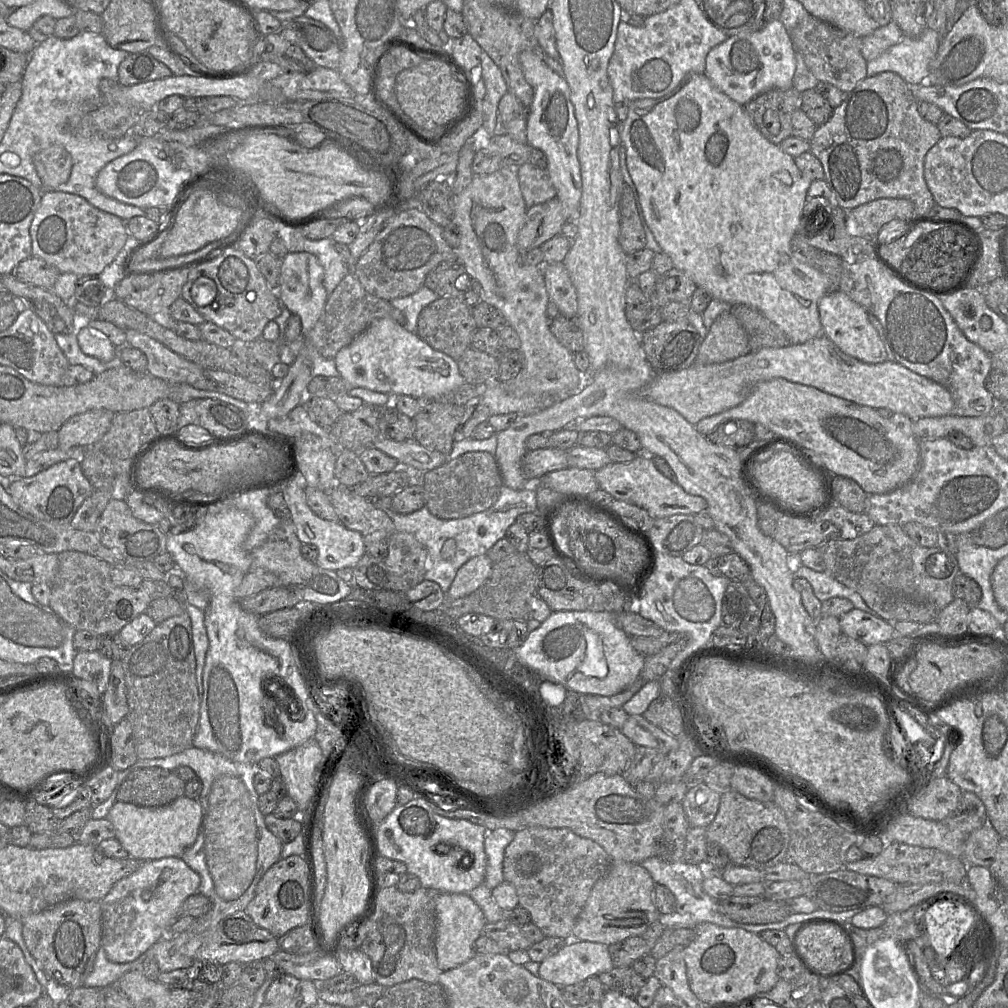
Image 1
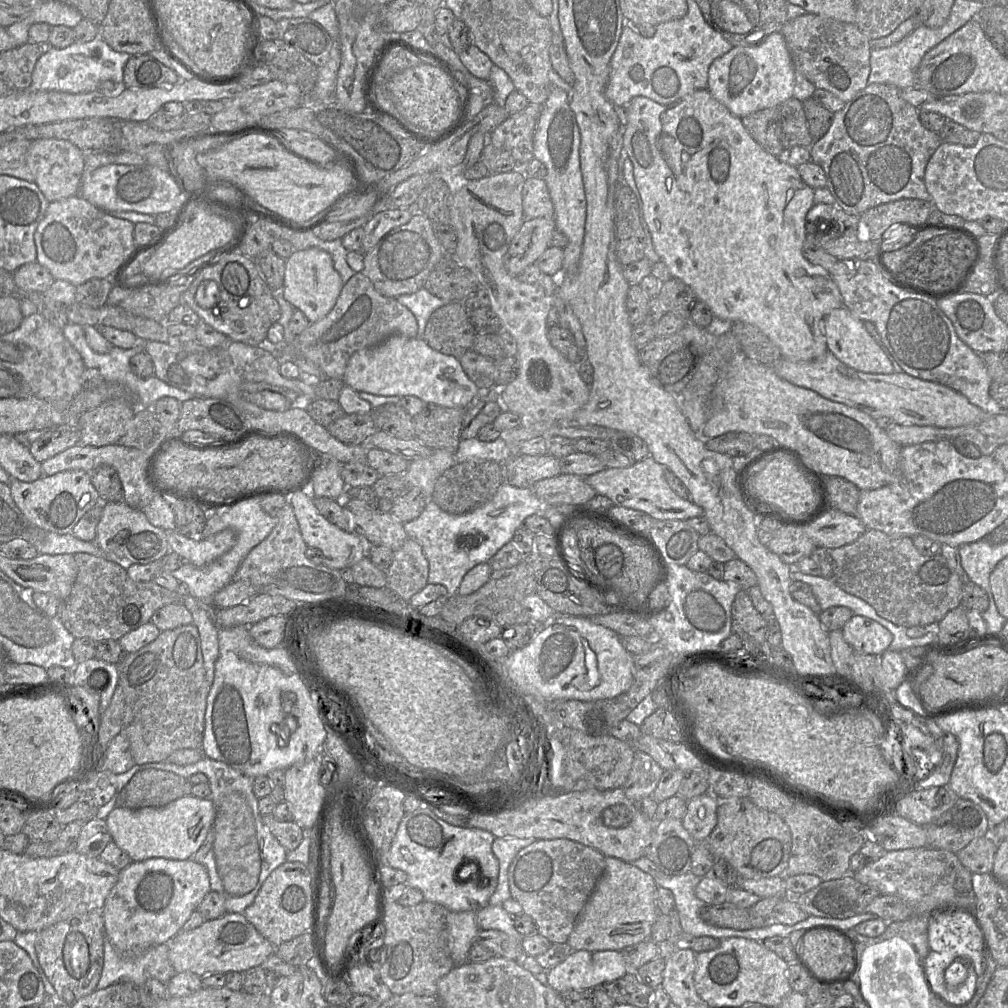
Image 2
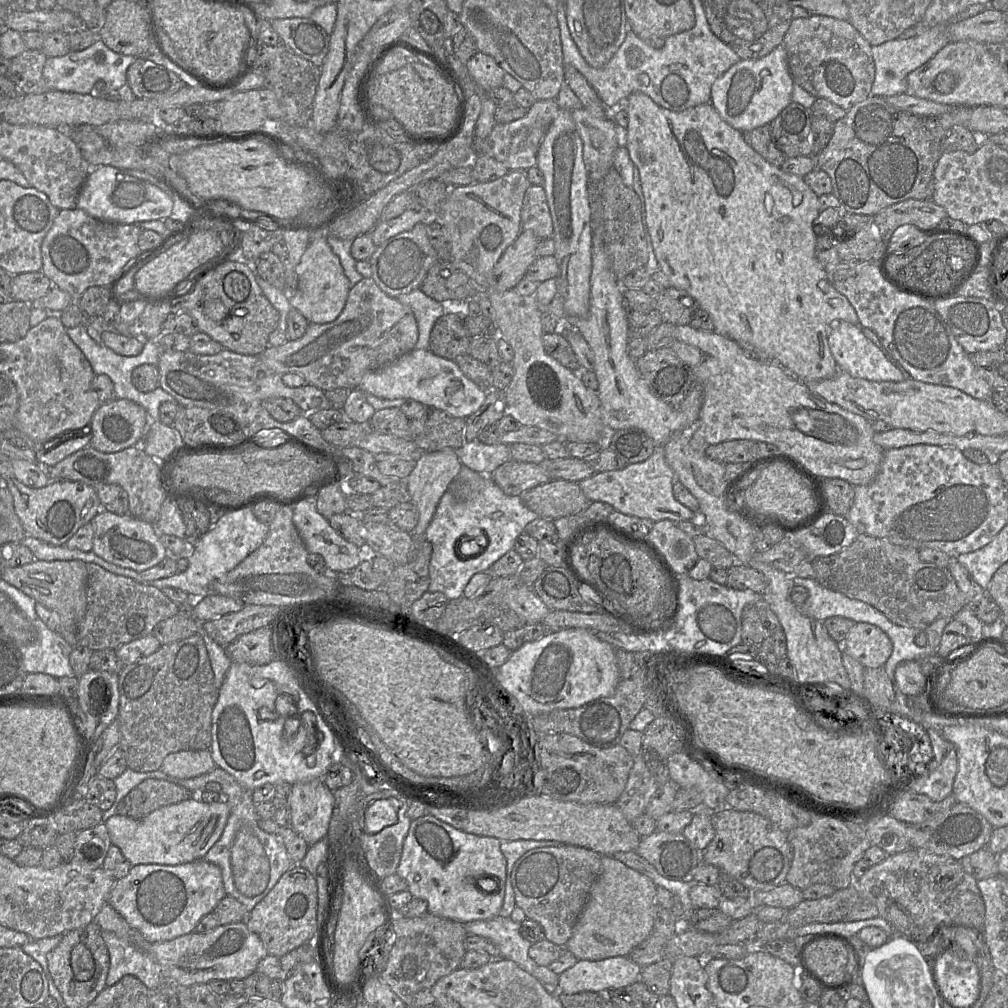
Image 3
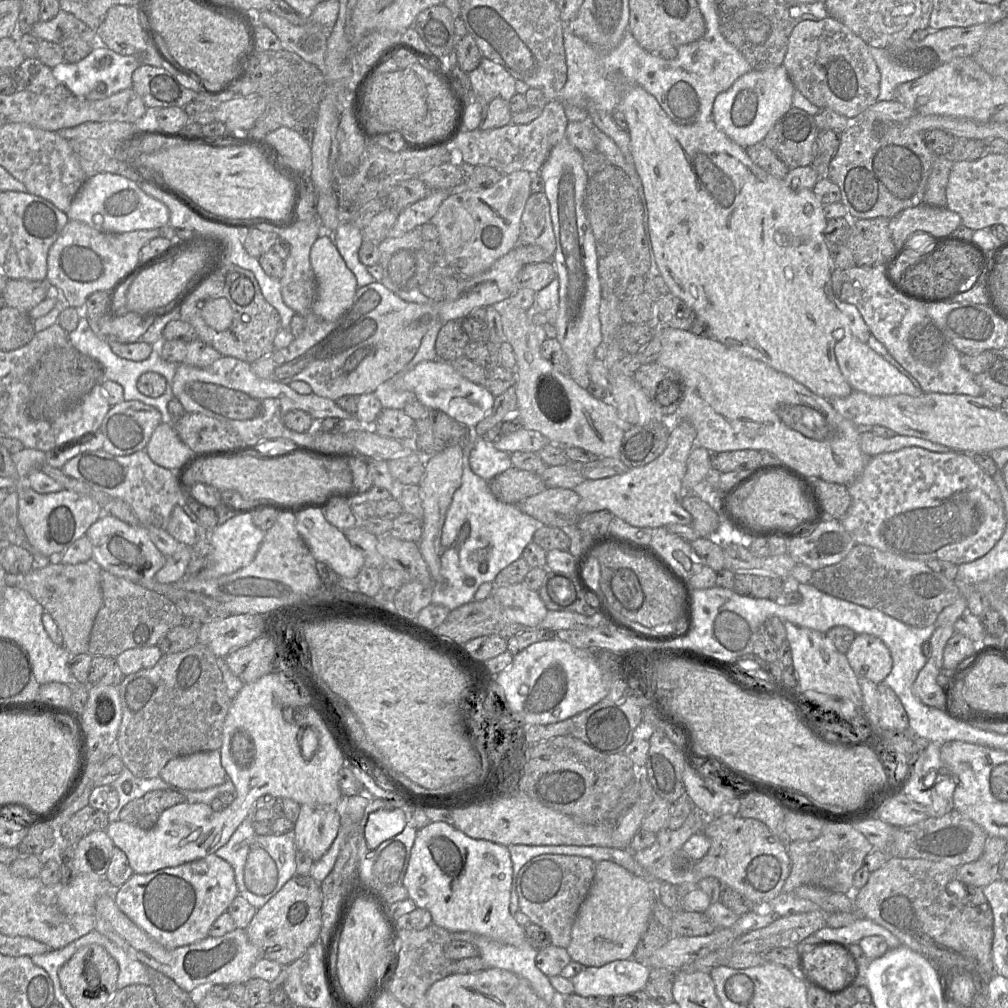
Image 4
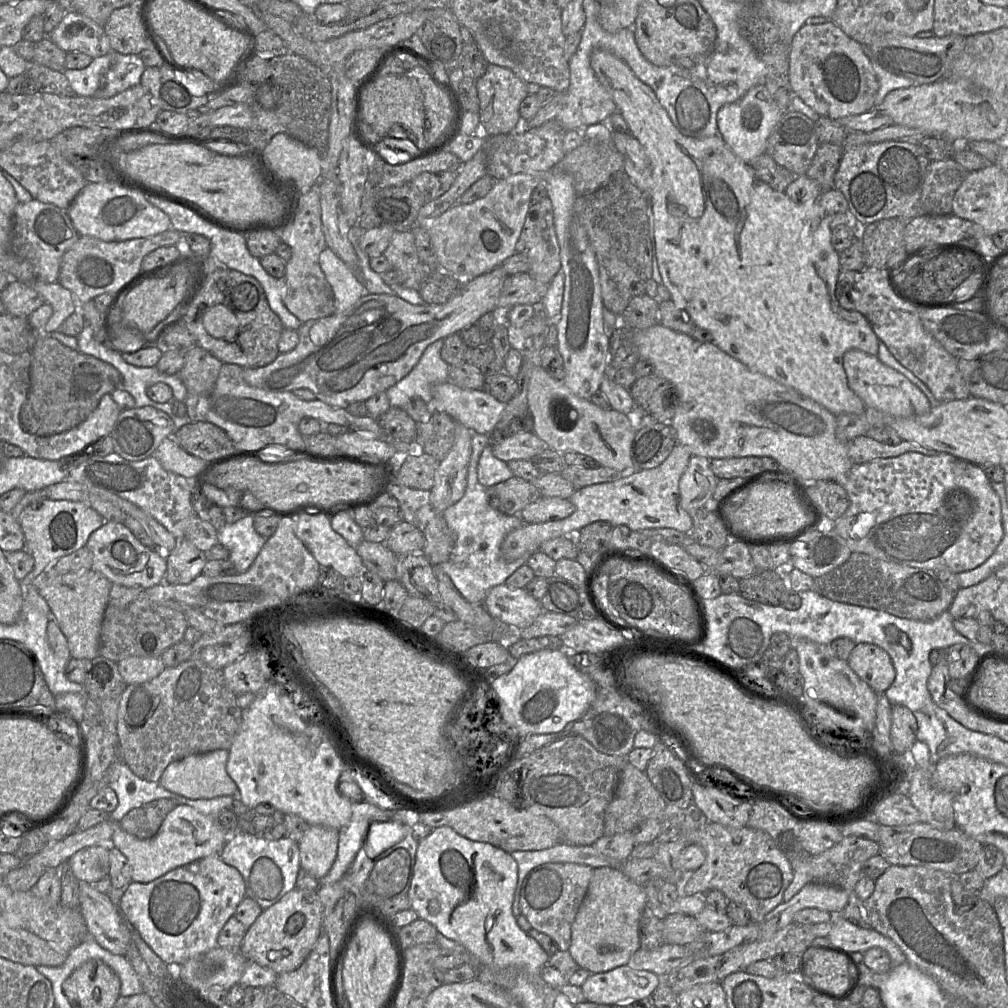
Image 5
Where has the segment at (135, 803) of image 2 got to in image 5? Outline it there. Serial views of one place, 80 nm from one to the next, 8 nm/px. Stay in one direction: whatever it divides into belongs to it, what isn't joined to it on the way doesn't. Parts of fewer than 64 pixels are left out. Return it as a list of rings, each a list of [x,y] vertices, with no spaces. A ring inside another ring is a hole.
[[[160,798],[131,809],[121,820],[120,827],[139,839],[153,837],[163,820],[178,804],[168,798]]]

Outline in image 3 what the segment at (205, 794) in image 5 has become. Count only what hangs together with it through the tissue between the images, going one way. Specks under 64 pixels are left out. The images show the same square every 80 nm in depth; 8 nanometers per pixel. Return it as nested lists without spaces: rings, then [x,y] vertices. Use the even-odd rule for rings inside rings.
[[[188,750],[167,755],[160,770],[174,778],[190,779],[206,774],[215,767],[210,750]]]

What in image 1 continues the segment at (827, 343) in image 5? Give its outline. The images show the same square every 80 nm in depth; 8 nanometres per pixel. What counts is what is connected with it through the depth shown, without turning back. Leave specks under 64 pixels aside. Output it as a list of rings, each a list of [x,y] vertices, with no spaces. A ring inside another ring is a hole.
[[[706,74],[690,76],[668,98],[644,98],[631,101],[625,121],[620,123],[621,144],[626,151],[626,163],[631,179],[637,189],[646,223],[662,251],[672,260],[675,268],[683,271],[697,287],[705,289],[712,298],[729,304],[744,304],[760,311],[779,326],[789,338],[791,345],[805,343],[822,334],[818,303],[822,297],[837,290],[832,281],[822,272],[799,261],[791,249],[791,240],[799,233],[803,206],[812,182],[786,154],[780,145],[768,141],[753,124],[742,105],[720,91]]]

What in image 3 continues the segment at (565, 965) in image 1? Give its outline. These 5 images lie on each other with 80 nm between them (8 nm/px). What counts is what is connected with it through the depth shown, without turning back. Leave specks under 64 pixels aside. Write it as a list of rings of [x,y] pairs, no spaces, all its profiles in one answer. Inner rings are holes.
[[[625,956],[611,957],[600,961],[578,960],[571,968],[559,974],[559,994],[596,992],[606,994],[612,989],[622,988],[640,979],[642,967]]]

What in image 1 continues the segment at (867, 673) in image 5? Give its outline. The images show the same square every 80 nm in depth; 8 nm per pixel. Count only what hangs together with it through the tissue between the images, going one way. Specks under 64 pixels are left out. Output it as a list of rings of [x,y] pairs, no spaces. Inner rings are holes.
[[[853,608],[838,619],[843,634],[867,647],[885,644],[894,638],[894,629],[890,623],[875,614]]]

